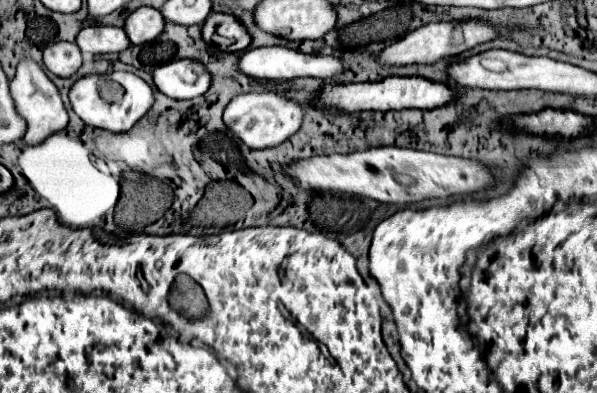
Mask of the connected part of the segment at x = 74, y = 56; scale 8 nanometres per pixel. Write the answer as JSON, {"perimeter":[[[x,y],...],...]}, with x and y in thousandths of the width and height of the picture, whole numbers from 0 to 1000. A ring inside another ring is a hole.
{"perimeter":[[[94,107],[74,122],[70,158],[87,188],[114,198],[137,168],[137,137],[134,122],[121,107]]]}

